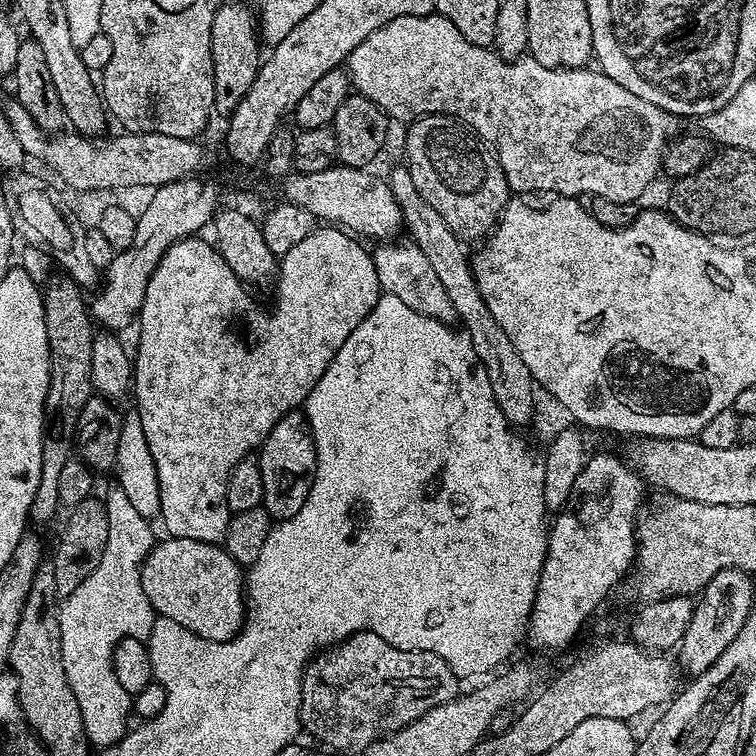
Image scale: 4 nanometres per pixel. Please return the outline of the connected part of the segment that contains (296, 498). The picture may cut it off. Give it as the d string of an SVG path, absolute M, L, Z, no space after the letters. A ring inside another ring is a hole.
M303 411L287 412L273 426L258 449L258 459L264 491L262 506L277 521L288 520L302 508L302 502L306 502L316 473L316 447Z

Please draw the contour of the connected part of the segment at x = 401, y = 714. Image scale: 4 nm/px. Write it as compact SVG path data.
M357 632L325 656L328 657L316 668L316 677L313 680L311 677L304 689L304 698L300 702L300 723L305 733L309 732L336 748L359 749L367 746L381 734L403 728L434 706L446 704L457 695L457 677L437 656L429 652L407 652L395 648L372 632Z

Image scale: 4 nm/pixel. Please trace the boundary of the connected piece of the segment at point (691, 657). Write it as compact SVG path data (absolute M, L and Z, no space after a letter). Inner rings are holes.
M738 570L719 572L699 593L700 601L697 599L693 603L690 624L686 626L686 632L682 634L678 645L680 664L689 672L689 677L695 678L710 670L710 666L718 662L722 650L726 650L726 646L734 642L754 602L752 580L749 573Z

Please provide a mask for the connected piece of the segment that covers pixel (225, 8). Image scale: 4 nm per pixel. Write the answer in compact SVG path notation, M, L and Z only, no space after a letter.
M225 2L216 12L212 27L212 65L214 66L214 112L217 117L228 118L232 115L260 72L262 55L260 56L260 48L256 45L256 36L258 40L258 24L257 21L256 24L252 21L252 12L246 5Z

